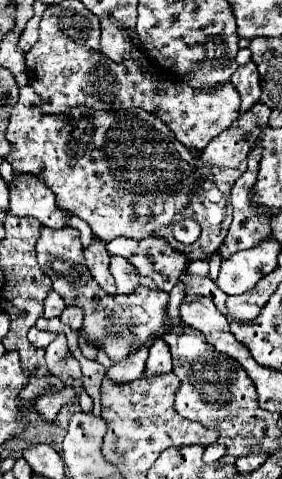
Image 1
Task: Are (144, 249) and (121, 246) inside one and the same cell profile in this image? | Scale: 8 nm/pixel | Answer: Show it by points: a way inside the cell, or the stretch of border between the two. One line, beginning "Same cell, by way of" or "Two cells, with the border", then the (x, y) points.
Same cell, by way of (134, 249)

